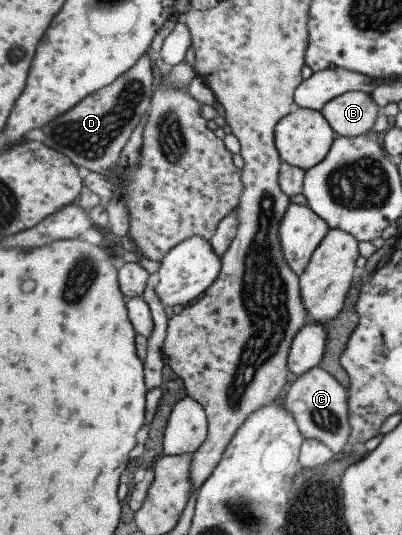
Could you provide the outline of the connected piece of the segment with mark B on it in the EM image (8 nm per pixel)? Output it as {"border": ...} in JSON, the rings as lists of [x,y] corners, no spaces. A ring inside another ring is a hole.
{"border":[[[354,90],[329,99],[319,112],[334,133],[344,138],[356,138],[372,129],[378,108],[370,94]]]}

